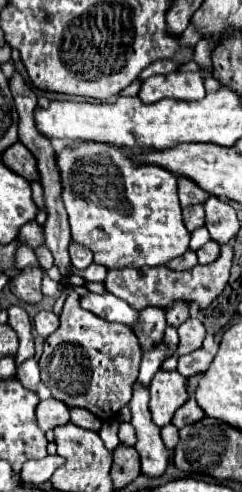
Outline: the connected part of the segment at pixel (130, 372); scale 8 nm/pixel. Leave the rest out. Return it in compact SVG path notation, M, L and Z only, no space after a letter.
M70 285L64 287L64 289L68 289L68 297L66 297L66 303L64 303L64 309L62 309L62 315L60 315L60 327L58 327L56 333L52 333L52 335L46 339L46 343L44 343L44 353L42 353L42 357L40 357L42 383L52 391L52 397L54 397L54 399L66 403L68 407L88 409L88 411L90 411L92 415L96 415L100 421L110 421L110 419L118 417L118 411L120 411L124 405L128 405L128 401L130 401L130 397L132 397L132 383L134 383L136 377L138 377L140 359L142 359L142 349L140 349L140 343L138 343L138 337L136 337L132 331L128 331L128 327L120 327L120 323L108 323L106 319L100 319L100 317L92 315L90 311L82 309L82 307L80 307L80 295L78 295L76 291L72 291Z

